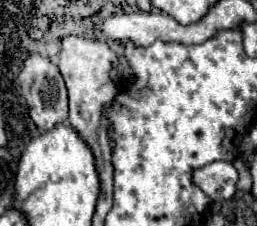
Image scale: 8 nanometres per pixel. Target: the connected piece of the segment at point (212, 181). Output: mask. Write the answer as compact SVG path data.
M214 161L194 171L194 183L214 201L230 199L236 191L238 171L228 161Z

